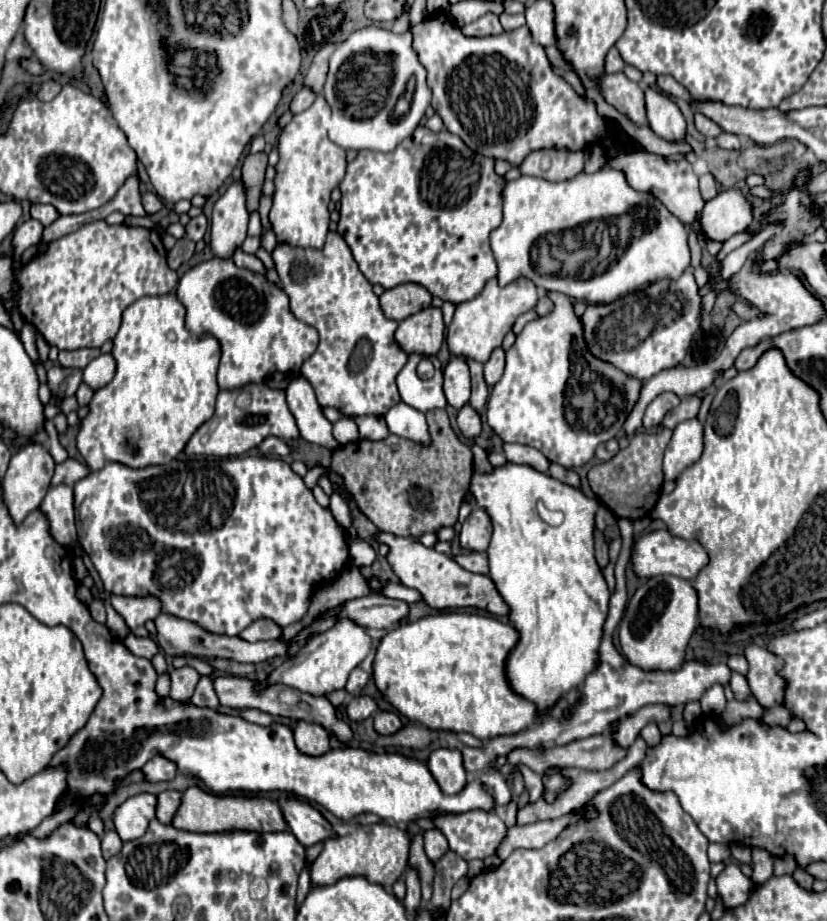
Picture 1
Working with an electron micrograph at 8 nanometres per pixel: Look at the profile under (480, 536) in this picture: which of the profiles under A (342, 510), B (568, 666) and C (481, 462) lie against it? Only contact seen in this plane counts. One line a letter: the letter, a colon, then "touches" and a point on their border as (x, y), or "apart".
A: apart
B: touches (491, 522)
C: apart

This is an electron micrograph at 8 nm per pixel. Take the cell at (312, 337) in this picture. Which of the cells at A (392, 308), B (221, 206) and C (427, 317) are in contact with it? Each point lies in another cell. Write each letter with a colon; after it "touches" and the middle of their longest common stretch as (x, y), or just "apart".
A: apart
B: touches (222, 258)
C: apart

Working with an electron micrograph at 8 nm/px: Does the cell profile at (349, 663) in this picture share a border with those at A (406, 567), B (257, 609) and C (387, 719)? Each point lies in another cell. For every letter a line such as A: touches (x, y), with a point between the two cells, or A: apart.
A: apart
B: apart
C: apart

